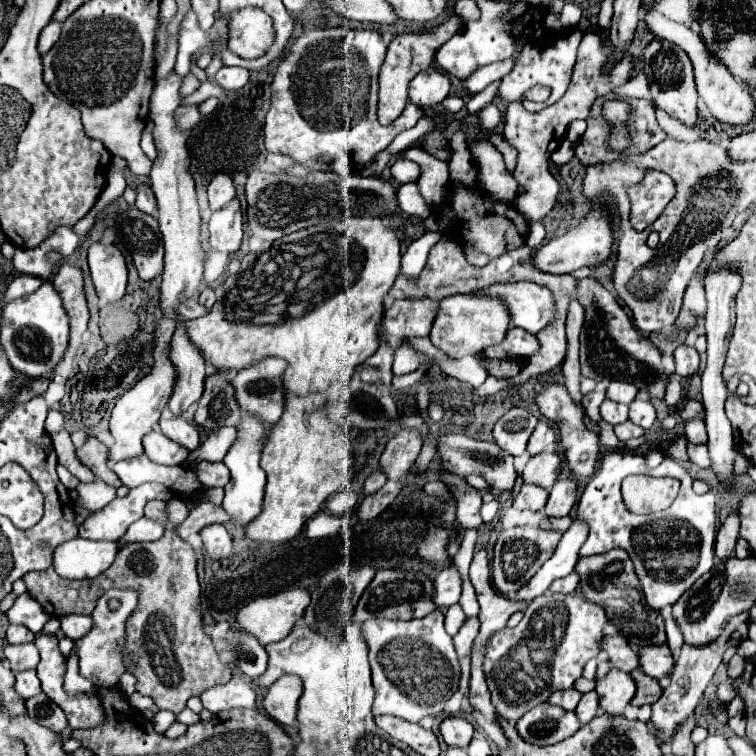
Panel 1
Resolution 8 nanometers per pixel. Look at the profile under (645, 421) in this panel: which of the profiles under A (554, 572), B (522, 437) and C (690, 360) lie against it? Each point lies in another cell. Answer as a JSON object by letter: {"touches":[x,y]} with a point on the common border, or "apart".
{"A":"apart","B":"apart","C":"apart"}

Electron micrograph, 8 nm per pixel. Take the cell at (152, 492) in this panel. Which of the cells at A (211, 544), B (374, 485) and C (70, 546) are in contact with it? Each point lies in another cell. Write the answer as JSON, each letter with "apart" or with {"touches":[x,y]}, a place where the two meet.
{"A":"apart","B":"apart","C":{"touches":[96,539]}}

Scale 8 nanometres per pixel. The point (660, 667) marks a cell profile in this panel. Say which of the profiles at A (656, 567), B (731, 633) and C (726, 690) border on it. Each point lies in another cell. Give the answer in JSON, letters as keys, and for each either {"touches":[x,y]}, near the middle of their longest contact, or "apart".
{"A":"apart","B":{"touches":[673,664]},"C":"apart"}

